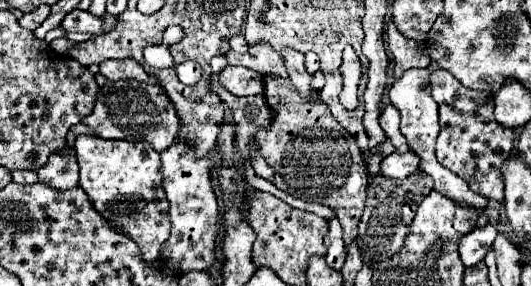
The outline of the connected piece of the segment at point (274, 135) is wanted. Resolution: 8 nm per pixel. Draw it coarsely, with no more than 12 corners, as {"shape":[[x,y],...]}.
{"shape":[[269,44],[231,66],[263,76],[259,132],[275,186],[329,206],[353,242],[365,158],[325,104],[299,96]]}

